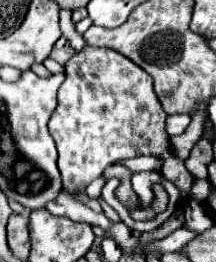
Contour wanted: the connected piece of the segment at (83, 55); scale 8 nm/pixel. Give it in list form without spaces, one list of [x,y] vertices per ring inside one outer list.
[[[86,45],[66,61],[66,81],[58,91],[58,107],[50,117],[48,131],[58,147],[58,169],[62,173],[62,189],[82,195],[86,187],[102,175],[102,171],[124,159],[152,155],[164,159],[164,173],[172,181],[184,201],[192,199],[192,181],[184,161],[172,151],[166,133],[166,111],[154,93],[150,75],[122,53],[106,47]]]

